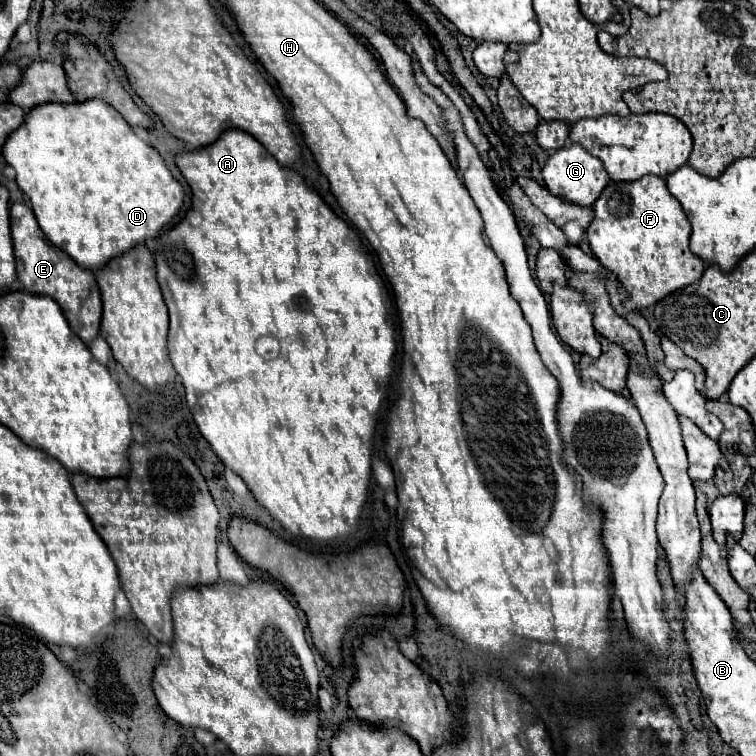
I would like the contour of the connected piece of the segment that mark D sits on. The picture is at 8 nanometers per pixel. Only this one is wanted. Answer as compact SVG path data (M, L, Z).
M85 101L85 103L71 103L67 105L62 103L45 103L31 109L31 113L27 113L27 121L25 121L23 129L17 129L7 139L7 145L3 145L3 157L17 171L17 185L29 197L33 213L37 217L37 223L41 227L41 231L45 233L45 237L53 245L57 245L61 251L65 251L79 267L89 269L89 271L99 271L111 259L115 259L115 257L119 257L119 255L123 255L127 251L131 251L133 247L145 243L149 237L157 237L161 233L161 229L173 221L173 217L179 213L179 209L183 207L183 201L185 201L183 185L171 175L171 171L167 169L167 165L165 165L163 157L157 153L157 149L153 149L151 145L141 141L135 135L135 131L129 127L129 123L119 115L119 111L115 111L111 105L107 105L103 101Z

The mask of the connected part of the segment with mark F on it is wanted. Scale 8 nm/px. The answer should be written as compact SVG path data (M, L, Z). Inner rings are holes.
M645 175L629 183L609 181L593 211L595 217L587 227L587 241L599 263L615 273L619 283L631 293L631 309L651 307L703 275L705 263L689 249L691 225L665 187L665 179Z

